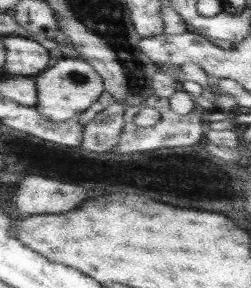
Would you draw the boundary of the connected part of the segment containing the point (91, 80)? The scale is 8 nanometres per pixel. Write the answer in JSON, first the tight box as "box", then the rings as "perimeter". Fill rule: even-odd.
{"box":[34,61,102,123],"perimeter":[[[58,61],[55,66],[42,71],[44,75],[34,76],[36,85],[36,111],[52,123],[66,121],[86,111],[102,93],[102,81],[91,68],[82,61]]]}

